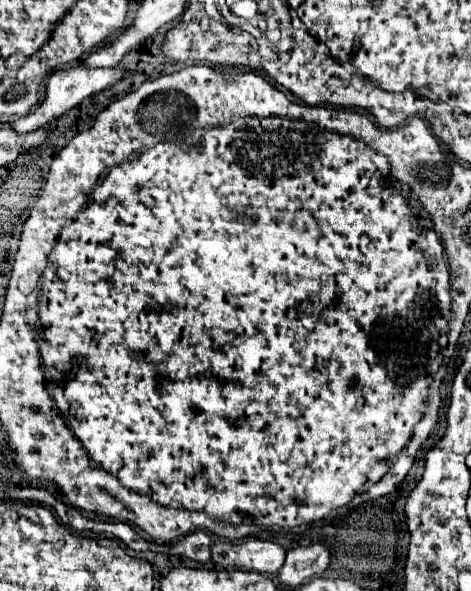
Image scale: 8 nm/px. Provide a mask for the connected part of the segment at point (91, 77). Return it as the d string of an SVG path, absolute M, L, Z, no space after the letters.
M79 63L77 67L69 67L69 69L61 69L61 71L55 71L49 81L47 81L47 91L45 91L45 99L41 101L41 105L31 113L27 115L25 119L19 119L15 123L11 123L11 127L17 131L17 133L29 133L29 131L35 131L37 127L49 123L51 119L57 119L61 117L65 111L73 109L75 105L79 105L83 99L87 99L89 95L95 95L111 85L115 85L117 81L121 81L125 77L125 69L121 67L109 67L109 69L89 69L85 67L83 63Z

